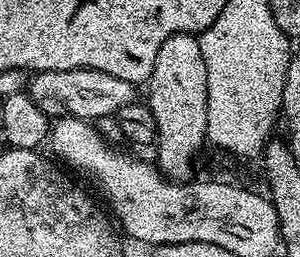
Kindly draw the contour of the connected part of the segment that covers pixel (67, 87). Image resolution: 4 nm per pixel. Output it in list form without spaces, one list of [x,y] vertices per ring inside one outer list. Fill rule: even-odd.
[[[74,69],[73,71],[45,71],[35,73],[32,81],[25,86],[25,92],[31,101],[41,111],[47,113],[48,118],[80,117],[80,119],[99,123],[104,119],[111,119],[111,116],[118,114],[125,107],[136,104],[137,86],[125,79],[117,79],[117,75],[105,75],[105,71],[93,71],[92,69]]]

